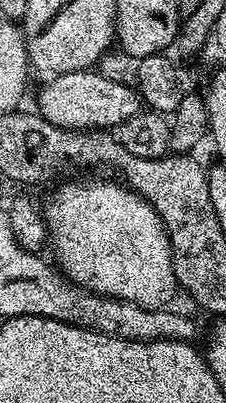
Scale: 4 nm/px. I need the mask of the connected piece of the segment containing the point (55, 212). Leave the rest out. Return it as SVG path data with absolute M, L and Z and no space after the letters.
M98 178L95 182L66 182L54 194L54 199L47 206L44 206L44 219L48 231L48 242L54 245L54 250L58 253L57 269L68 270L70 274L80 282L85 282L87 286L94 286L94 289L110 291L111 294L125 295L126 298L137 299L138 303L154 304L161 307L176 291L174 281L174 253L170 251L170 236L166 232L166 223L158 213L154 211L148 199L144 199L135 190L131 190L126 184L116 180L116 182L105 182Z

